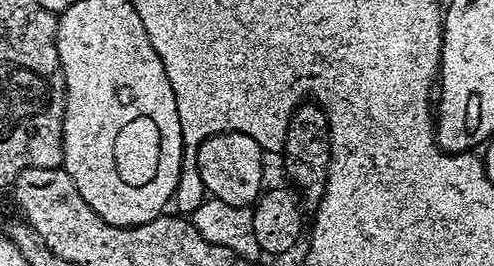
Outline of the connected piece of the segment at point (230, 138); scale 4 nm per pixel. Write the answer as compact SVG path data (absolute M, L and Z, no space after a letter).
M222 131L209 137L200 147L194 148L195 167L201 173L204 192L212 199L225 201L225 205L251 207L263 194L264 148L240 131Z

